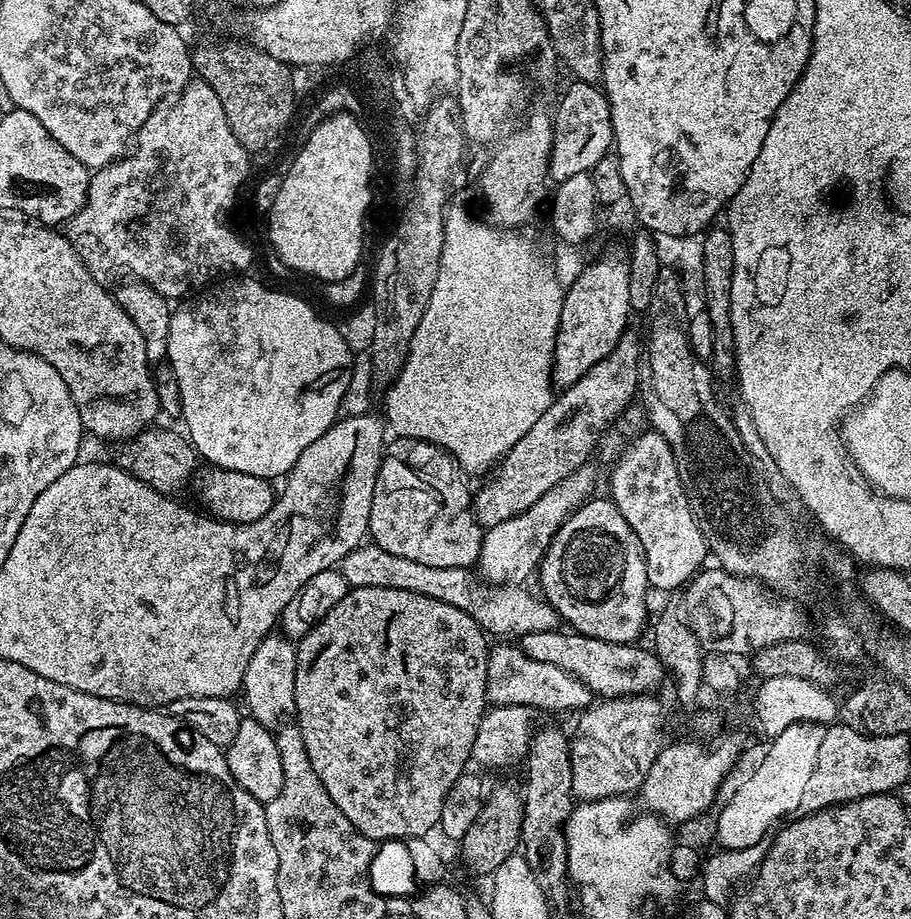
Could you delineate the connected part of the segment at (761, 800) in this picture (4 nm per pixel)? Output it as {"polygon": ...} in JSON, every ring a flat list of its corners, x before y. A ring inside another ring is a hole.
{"polygon":[[802,721,786,728,784,736,792,737,789,744,784,736,771,737,776,747,772,748,772,752,768,752,768,760,760,764,760,770,764,772,760,772,756,780,748,780,748,784,744,784,740,792,723,803,721,812,717,813,715,839,723,849,757,847,766,832,780,822,780,814,790,812,798,806,808,774,816,762,816,752,821,748,824,729,823,724]]}

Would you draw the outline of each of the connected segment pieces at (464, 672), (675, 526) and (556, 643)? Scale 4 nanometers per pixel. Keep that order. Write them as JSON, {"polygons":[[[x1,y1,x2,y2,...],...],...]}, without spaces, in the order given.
{"polygons":[[[362,586,361,588,349,588,346,598,334,606,319,622,305,634,304,637,296,644,296,681,294,682,294,698,296,699,295,719,302,730,302,742,306,742,306,754,310,754,310,766,314,766,314,774,322,778,322,786,326,786,326,794,334,798,338,810,350,818,350,822,366,838,381,842,386,840,403,840,408,841,412,836,427,837,431,828,435,829,440,823,442,814,442,804,446,799,446,794,458,778,466,772,466,766,472,758,472,743,478,734,478,726,482,722,486,709,489,707,488,698,488,654,490,651,490,640,483,628,466,610,458,610,458,606,450,606,450,602,438,602,438,598,426,598,426,594,414,594,410,590,390,590,382,586]],[[645,430,621,454,620,461,612,468,610,498,618,506,622,518,630,522,634,534,638,534,638,542,642,542,649,585,664,592,671,588,683,589,701,571,703,560,709,559,710,553,708,542,690,510,682,478,678,478,674,450,666,446,662,434]],[[557,630,535,632,519,637,518,647,534,662,550,662,566,674,574,674,597,697,642,696,655,693,656,687,666,680,664,663,656,657,655,651,640,648,639,643,615,644,602,642,598,638,583,636,581,632]]]}

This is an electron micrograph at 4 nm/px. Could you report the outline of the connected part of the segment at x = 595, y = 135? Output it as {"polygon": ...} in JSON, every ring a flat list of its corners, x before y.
{"polygon":[[581,80,572,82,564,92,560,105,554,108,554,147,550,176,559,182,574,178,574,174,591,172,598,158,609,155,613,147,610,106,604,97,603,87,587,84]]}

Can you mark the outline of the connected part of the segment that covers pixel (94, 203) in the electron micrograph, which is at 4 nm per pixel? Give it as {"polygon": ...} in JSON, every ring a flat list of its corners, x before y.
{"polygon":[[190,79,167,107,150,114,148,121,136,133,134,147,131,151,121,156,116,163,107,164,105,168,95,169,91,173,88,181,88,201,84,203,82,210,78,210,78,214,74,214,74,218,68,221,66,235,68,241,74,246,78,258,82,258,86,270,90,270,94,279,108,282,111,276,116,276,119,272,133,272,131,275,135,279,141,280,143,284,149,284,154,290,158,290,158,294,165,296,169,302,176,302,213,282,219,281,221,278,247,273,244,271,252,264,251,246,232,229,232,224,228,221,228,215,231,214,232,207,236,204,236,195,239,194,240,187,243,186,244,179,248,176,250,153,244,149,242,142,238,142,238,138,234,138,234,134,226,122,226,110,222,110,222,102,218,102,218,94,214,94,214,90,210,90,210,86,204,80]]}

